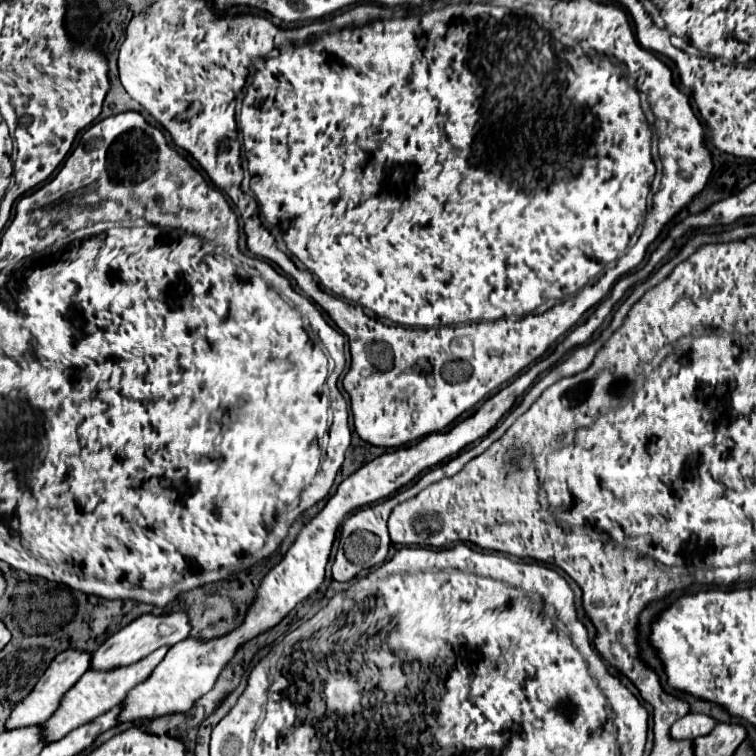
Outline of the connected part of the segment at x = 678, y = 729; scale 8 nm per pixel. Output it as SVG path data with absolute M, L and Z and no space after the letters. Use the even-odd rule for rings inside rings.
M687 713L685 717L681 717L679 721L673 723L673 727L669 729L669 735L673 739L697 739L701 735L707 735L711 729L715 727L715 719L707 717L707 715L699 715L699 713Z

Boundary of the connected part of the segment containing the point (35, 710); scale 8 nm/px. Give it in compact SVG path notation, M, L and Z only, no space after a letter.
M67 649L63 653L59 653L51 665L47 667L47 671L41 675L41 679L37 681L35 689L21 701L15 705L15 709L11 711L11 717L7 719L5 723L5 729L11 731L11 729L19 729L19 727L31 727L31 725L41 725L43 721L47 721L57 705L61 703L61 697L79 681L79 677L89 669L89 657L91 653L85 653L85 651L73 651L73 649Z

